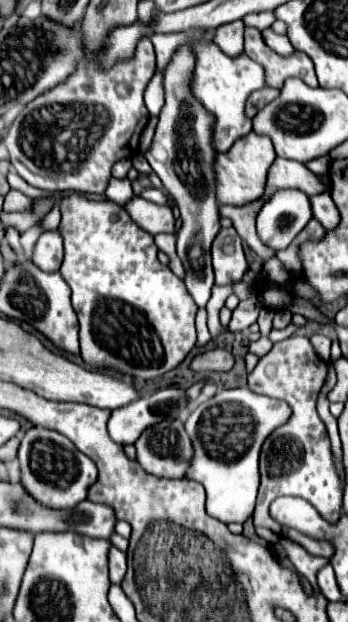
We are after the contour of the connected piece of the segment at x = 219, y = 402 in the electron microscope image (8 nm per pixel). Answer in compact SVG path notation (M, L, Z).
M248 387L222 389L212 399L200 403L190 413L190 417L186 419L186 431L194 445L194 459L190 463L186 477L204 485L206 513L210 517L220 519L222 523L244 523L252 515L254 503L256 503L256 493L258 493L260 485L260 447L266 441L266 437L278 425L284 425L288 419L290 419L290 405L286 405L284 401L278 401L278 399L258 395L258 393L250 391Z

